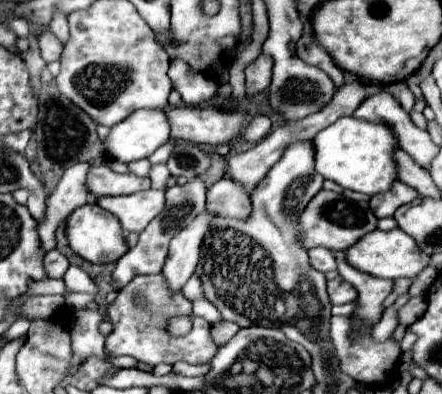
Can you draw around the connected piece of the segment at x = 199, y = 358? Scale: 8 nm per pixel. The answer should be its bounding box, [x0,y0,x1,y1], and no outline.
[107,273,218,367]

